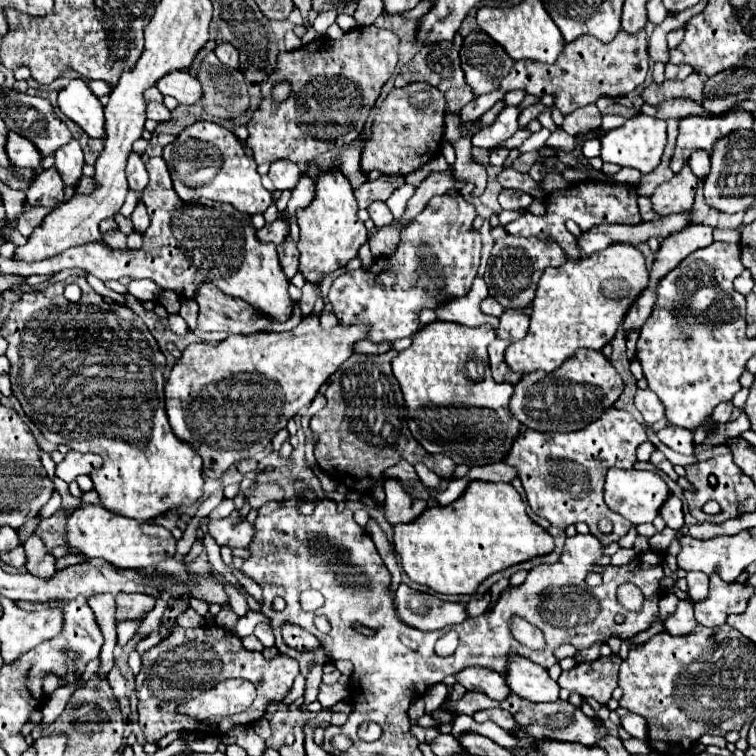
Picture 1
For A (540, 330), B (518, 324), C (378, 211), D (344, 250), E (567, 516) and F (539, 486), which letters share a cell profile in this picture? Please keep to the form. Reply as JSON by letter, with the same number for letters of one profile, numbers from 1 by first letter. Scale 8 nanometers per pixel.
{"A":1,"B":2,"C":3,"D":4,"E":5,"F":5}

